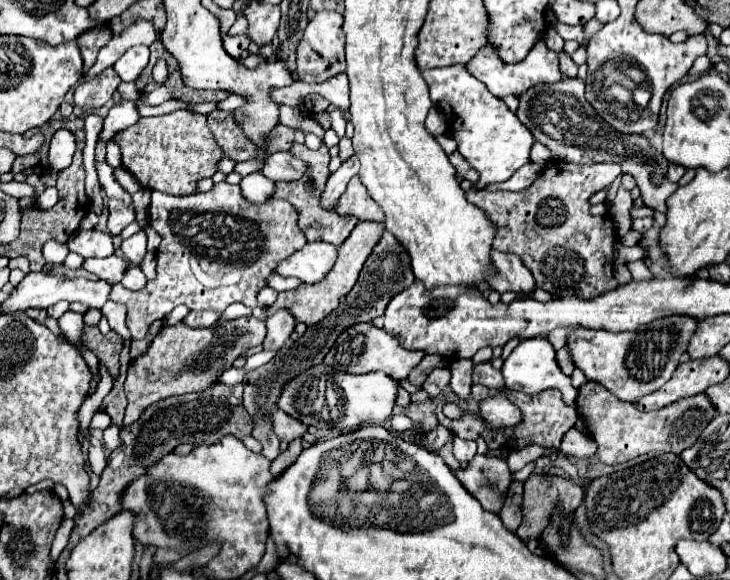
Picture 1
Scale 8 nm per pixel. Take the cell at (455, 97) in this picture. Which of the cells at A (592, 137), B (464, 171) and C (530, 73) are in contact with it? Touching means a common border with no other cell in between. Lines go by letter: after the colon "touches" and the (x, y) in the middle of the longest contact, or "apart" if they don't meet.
A: touches (525, 126)
B: touches (470, 165)
C: touches (481, 82)

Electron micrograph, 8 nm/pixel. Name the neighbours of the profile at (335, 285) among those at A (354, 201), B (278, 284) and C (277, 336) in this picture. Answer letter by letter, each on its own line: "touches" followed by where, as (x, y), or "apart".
A: touches (370, 221)
B: touches (290, 289)
C: touches (285, 310)

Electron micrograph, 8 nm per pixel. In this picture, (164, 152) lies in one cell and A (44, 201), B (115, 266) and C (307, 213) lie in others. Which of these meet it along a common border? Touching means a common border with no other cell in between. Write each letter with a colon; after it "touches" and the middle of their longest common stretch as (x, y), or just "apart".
A: apart
B: apart
C: apart

